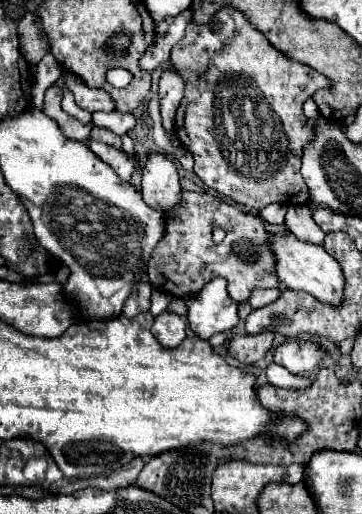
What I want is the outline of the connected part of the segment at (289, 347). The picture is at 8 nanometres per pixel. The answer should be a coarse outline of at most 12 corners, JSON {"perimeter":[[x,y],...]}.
{"perimeter":[[291,339],[273,361],[293,375],[309,375],[327,357],[313,341]]}

